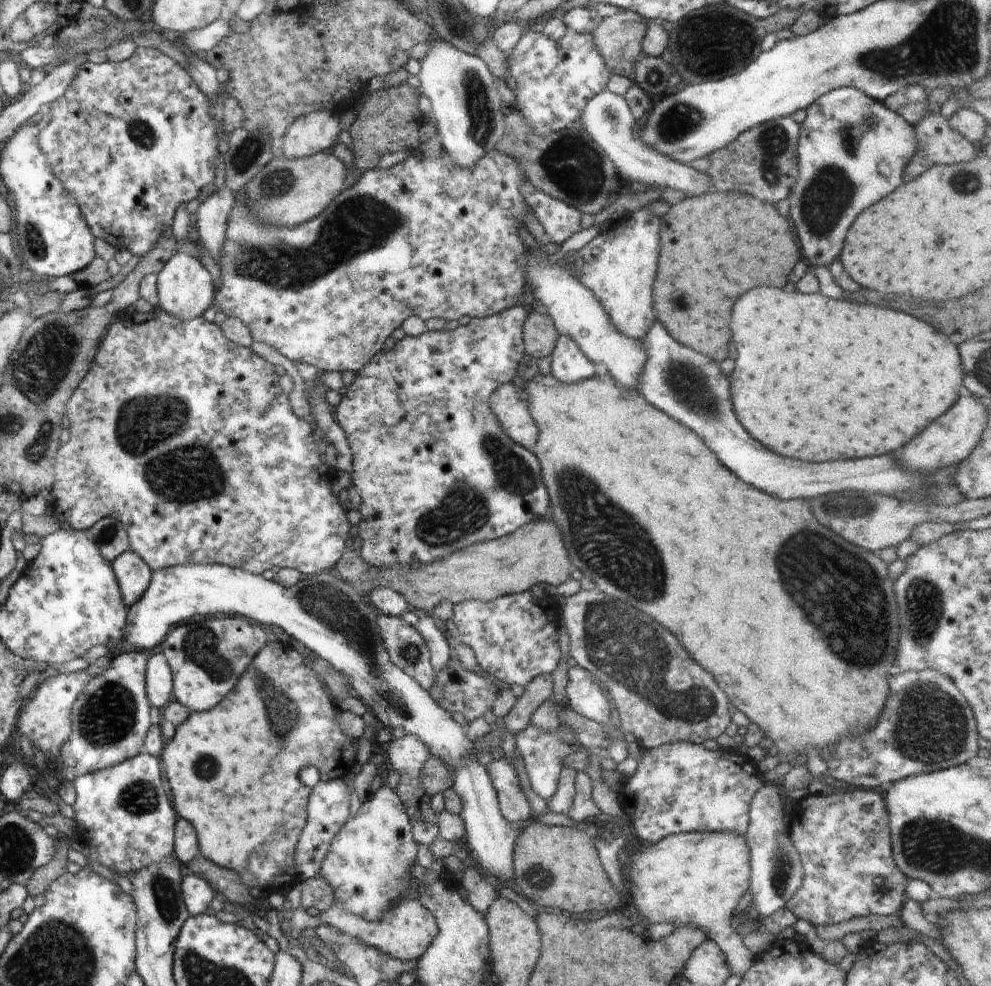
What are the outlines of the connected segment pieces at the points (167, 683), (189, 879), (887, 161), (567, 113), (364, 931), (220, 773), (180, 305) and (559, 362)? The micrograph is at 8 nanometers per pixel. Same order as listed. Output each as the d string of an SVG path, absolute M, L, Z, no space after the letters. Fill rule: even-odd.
M163 654L146 660L145 690L151 707L164 710L173 700L173 676Z
M199 875L184 876L181 890L186 910L190 915L202 915L217 896L215 891Z
M836 88L808 106L798 136L798 179L790 194L790 218L797 232L802 258L809 266L829 267L841 256L846 234L856 216L905 182L904 168L918 151L917 145L913 126L860 90Z
M525 29L522 38L508 55L508 65L511 78L516 83L515 101L512 108L514 112L522 116L526 124L530 124L530 130L536 136L548 136L571 127L572 122L580 120L586 102L607 91L607 85L612 76L604 64L602 55L594 46L594 32L583 34L570 29L566 30L566 34L560 40L551 40L543 36L541 32Z
M414 894L402 898L400 902L394 904L393 908L390 908L390 912L386 912L385 916L376 921L364 920L364 918L348 912L344 908L344 904L334 898L334 904L328 910L320 912L318 922L335 927L344 935L360 938L367 946L374 947L394 959L406 962L408 960L418 961L438 934L438 926L434 916L422 907Z
M280 641L269 642L258 652L250 666L246 668L246 672L242 674L234 689L228 692L217 706L210 708L206 712L191 713L180 726L176 727L174 737L165 744L160 762L164 777L166 782L168 782L168 788L170 788L171 804L175 812L178 812L179 818L186 818L186 820L190 820L190 824L194 824L196 834L198 834L201 855L207 860L212 860L214 864L218 864L220 867L236 872L249 889L258 887L270 894L278 892L278 894L286 895L295 884L301 882L300 874L296 870L294 856L296 856L296 846L298 846L300 834L306 825L307 806L311 788L300 784L298 772L304 766L314 766L320 772L322 781L343 779L353 772L355 765L358 763L354 739L344 734L339 727L337 720L339 711L340 709L330 700L328 694L324 692L323 682L305 665L302 656L294 648ZM236 728L238 728L238 734L244 732L242 734L244 736L244 746L238 746L238 750L236 750L236 744L234 744Z
M177 249L156 276L158 307L166 314L170 314L178 320L193 320L213 306L216 289L212 276L197 258L188 256L188 252Z
M559 336L550 359L551 376L562 384L578 384L598 374L598 367L582 354L582 350L568 336Z

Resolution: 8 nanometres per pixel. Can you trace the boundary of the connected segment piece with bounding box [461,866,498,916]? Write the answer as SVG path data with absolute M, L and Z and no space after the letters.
M466 866L462 872L461 886L466 889L468 894L468 903L482 916L486 916L488 908L492 902L498 897L498 893L494 888L486 882L480 872L476 868Z

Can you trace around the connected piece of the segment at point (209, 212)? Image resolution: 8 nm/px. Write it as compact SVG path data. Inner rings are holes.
M225 185L218 192L213 192L196 210L194 226L198 232L198 241L208 250L212 260L220 260L235 202L230 188Z

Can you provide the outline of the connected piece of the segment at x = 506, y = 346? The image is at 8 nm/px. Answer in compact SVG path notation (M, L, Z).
M521 305L502 310L498 314L486 317L472 317L466 326L458 326L454 330L426 331L422 336L406 336L396 341L396 346L388 352L378 353L367 363L356 376L356 380L346 390L340 404L333 408L337 424L344 430L346 440L353 454L352 486L362 497L362 506L358 510L361 514L357 525L358 535L362 539L362 548L359 550L361 560L375 569L386 568L392 572L400 572L402 568L414 568L424 564L434 564L436 560L446 560L454 552L468 548L472 544L498 539L511 534L530 522L540 520L548 512L548 492L542 482L542 470L538 458L529 450L516 444L510 436L500 428L498 418L490 408L490 396L494 390L506 382L513 382L516 376L518 362L525 358L523 342L523 326L527 318L527 310Z

